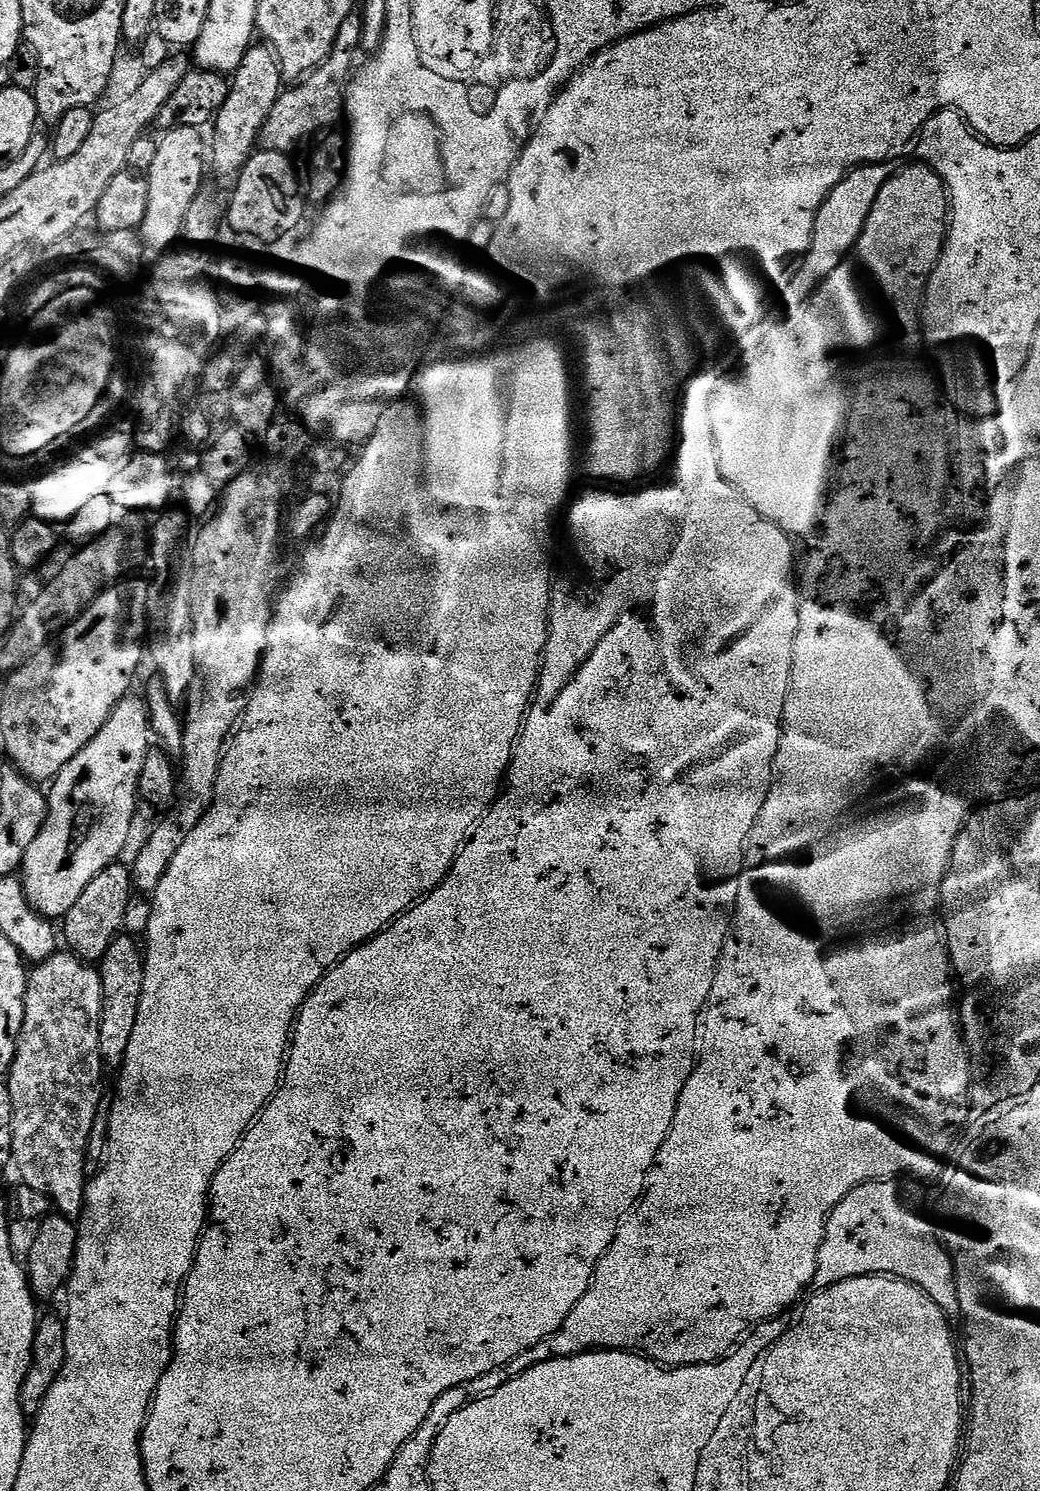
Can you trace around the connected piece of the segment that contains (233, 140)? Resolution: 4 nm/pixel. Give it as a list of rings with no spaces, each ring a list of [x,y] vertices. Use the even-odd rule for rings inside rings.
[[[260,42],[249,48],[230,76],[230,87],[226,102],[214,121],[216,137],[210,140],[210,168],[220,176],[235,177],[248,157],[257,151],[259,132],[266,123],[266,118],[278,102],[286,81],[280,72],[280,59],[267,44]]]

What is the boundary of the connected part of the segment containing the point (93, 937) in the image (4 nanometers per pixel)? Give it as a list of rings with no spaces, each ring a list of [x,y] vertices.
[[[117,862],[102,870],[102,874],[82,890],[82,898],[78,898],[75,906],[63,917],[64,940],[69,944],[65,945],[85,962],[100,962],[121,935],[124,920],[130,914],[128,903],[132,896],[132,869],[127,863]]]

